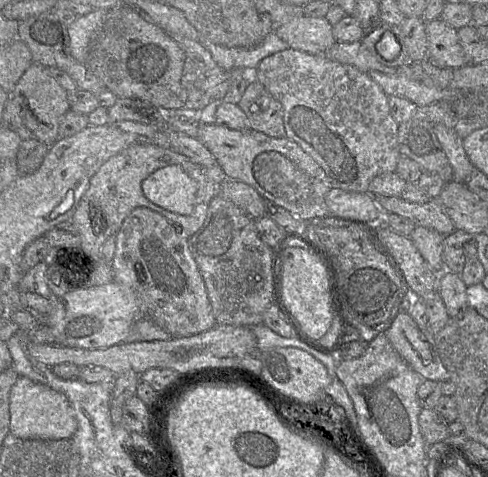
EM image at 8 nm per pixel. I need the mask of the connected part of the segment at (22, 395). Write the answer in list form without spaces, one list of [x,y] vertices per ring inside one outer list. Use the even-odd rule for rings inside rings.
[[[19,376],[10,390],[9,413],[9,431],[21,439],[68,439],[73,437],[78,426],[74,411],[65,395],[24,376]]]

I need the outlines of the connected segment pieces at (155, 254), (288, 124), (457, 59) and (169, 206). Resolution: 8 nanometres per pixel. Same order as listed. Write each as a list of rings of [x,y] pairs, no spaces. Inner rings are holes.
[[[146,207],[135,208],[115,235],[116,249],[111,263],[113,282],[136,294],[139,299],[138,318],[152,321],[172,338],[200,334],[216,325],[205,283],[191,254],[188,239],[178,225]]]
[[[288,48],[264,58],[257,68],[251,73],[251,79],[259,82],[283,107],[283,123],[286,132],[286,138],[296,142],[313,160],[324,170],[329,177],[333,188],[339,188],[350,192],[368,192],[369,184],[376,176],[396,172],[400,151],[398,147],[398,126],[390,113],[389,96],[386,95],[380,86],[366,74],[360,72],[357,68],[332,61],[325,55],[312,55],[303,51]]]
[[[441,18],[426,22],[429,59],[439,67],[459,68],[468,64],[457,30]]]
[[[179,165],[156,170],[142,182],[145,197],[155,205],[180,215],[194,210],[196,183]]]

